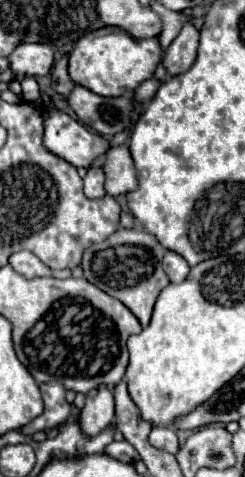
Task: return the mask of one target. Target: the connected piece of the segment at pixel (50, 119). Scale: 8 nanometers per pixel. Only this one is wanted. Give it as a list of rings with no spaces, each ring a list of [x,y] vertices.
[[[45,106],[43,146],[47,152],[73,164],[75,168],[89,168],[101,154],[107,152],[109,140],[91,132],[65,112]]]

